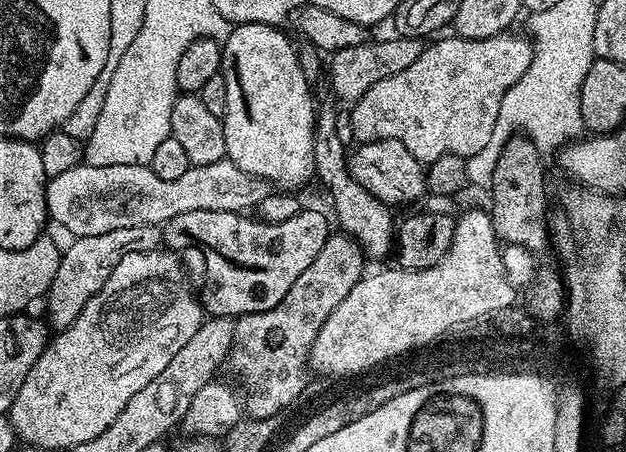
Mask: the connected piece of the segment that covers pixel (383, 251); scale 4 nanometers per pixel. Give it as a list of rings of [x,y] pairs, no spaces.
[[[329,100],[320,101],[313,121],[313,166],[318,177],[325,179],[327,187],[333,191],[333,212],[342,229],[356,240],[361,251],[370,261],[377,260],[394,251],[395,248],[395,219],[390,205],[375,198],[349,172],[347,163],[347,145],[339,140],[336,133],[336,114],[338,109]]]

